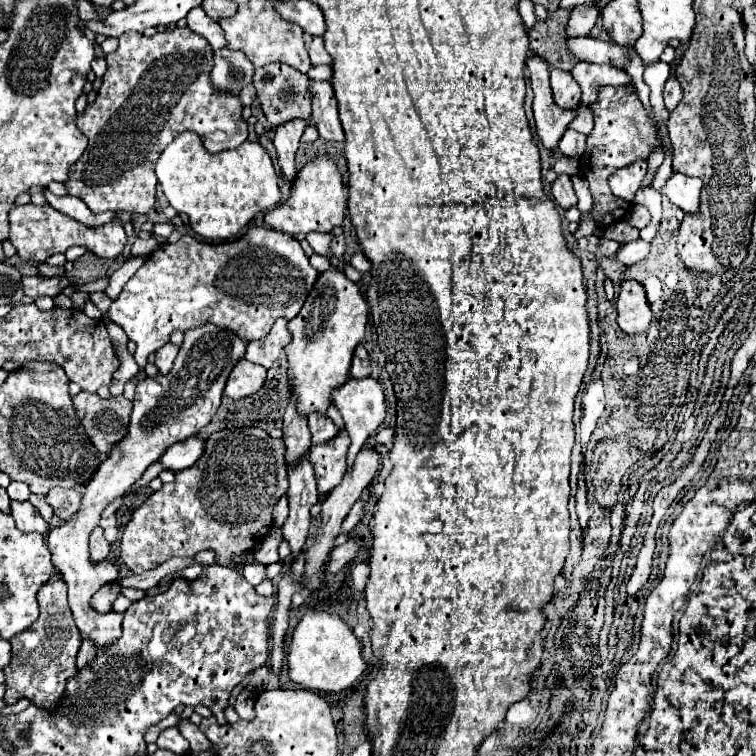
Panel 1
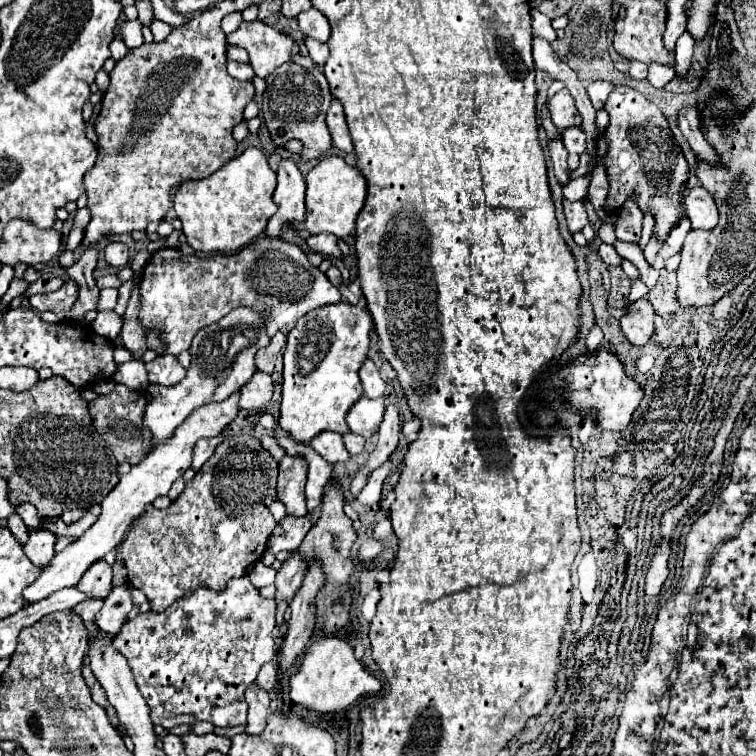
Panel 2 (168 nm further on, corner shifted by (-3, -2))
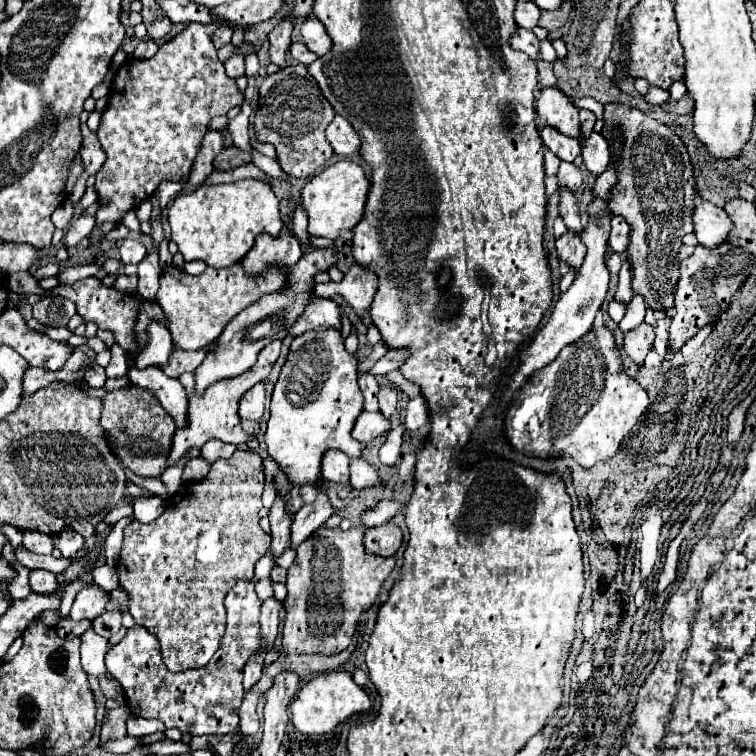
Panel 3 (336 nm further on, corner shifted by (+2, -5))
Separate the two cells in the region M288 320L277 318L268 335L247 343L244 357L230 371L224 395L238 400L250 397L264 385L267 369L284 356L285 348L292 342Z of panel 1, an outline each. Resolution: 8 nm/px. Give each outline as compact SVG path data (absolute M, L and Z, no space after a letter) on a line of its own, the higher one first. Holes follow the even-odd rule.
M277 318L265 338L247 343L245 360L267 369L271 368L284 356L285 348L292 342L292 333L287 324L288 320Z
M242 357L228 375L224 395L233 400L250 397L264 385L266 377L267 368L252 364Z

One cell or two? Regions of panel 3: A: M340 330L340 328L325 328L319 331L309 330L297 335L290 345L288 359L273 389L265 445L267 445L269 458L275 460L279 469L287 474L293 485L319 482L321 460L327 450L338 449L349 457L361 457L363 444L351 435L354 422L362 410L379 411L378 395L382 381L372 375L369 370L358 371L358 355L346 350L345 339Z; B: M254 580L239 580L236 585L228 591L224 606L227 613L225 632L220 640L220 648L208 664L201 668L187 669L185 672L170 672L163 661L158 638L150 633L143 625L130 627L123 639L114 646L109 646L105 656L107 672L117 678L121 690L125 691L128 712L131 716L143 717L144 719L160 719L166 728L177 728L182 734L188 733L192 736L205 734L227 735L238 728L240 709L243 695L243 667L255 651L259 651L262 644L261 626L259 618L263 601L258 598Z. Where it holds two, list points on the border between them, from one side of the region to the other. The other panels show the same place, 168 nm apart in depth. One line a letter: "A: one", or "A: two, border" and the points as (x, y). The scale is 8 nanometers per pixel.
A: two, border (359, 372), (357, 383), (362, 394), (363, 409)
B: one

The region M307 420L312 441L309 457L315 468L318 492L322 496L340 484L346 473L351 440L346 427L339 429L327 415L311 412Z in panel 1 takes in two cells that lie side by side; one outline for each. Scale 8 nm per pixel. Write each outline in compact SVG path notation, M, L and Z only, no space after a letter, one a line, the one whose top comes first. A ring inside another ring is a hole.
M311 412L311 414L307 416L307 420L311 433L312 445L324 444L324 442L332 440L338 433L339 428L334 424L334 421L320 412Z
M342 427L332 440L311 445L309 457L315 468L318 492L321 496L340 484L347 471L350 443L350 435L346 427Z

